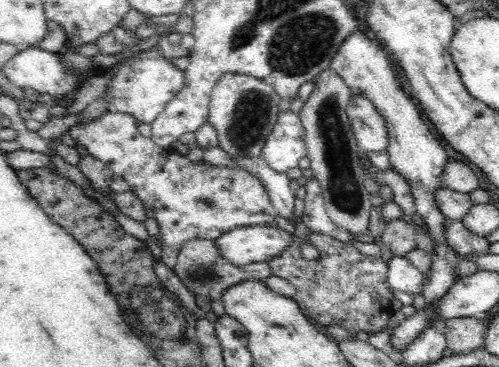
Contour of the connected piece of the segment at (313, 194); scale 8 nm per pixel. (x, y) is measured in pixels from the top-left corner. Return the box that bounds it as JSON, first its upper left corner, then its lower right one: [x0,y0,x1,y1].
[301,178,356,244]

